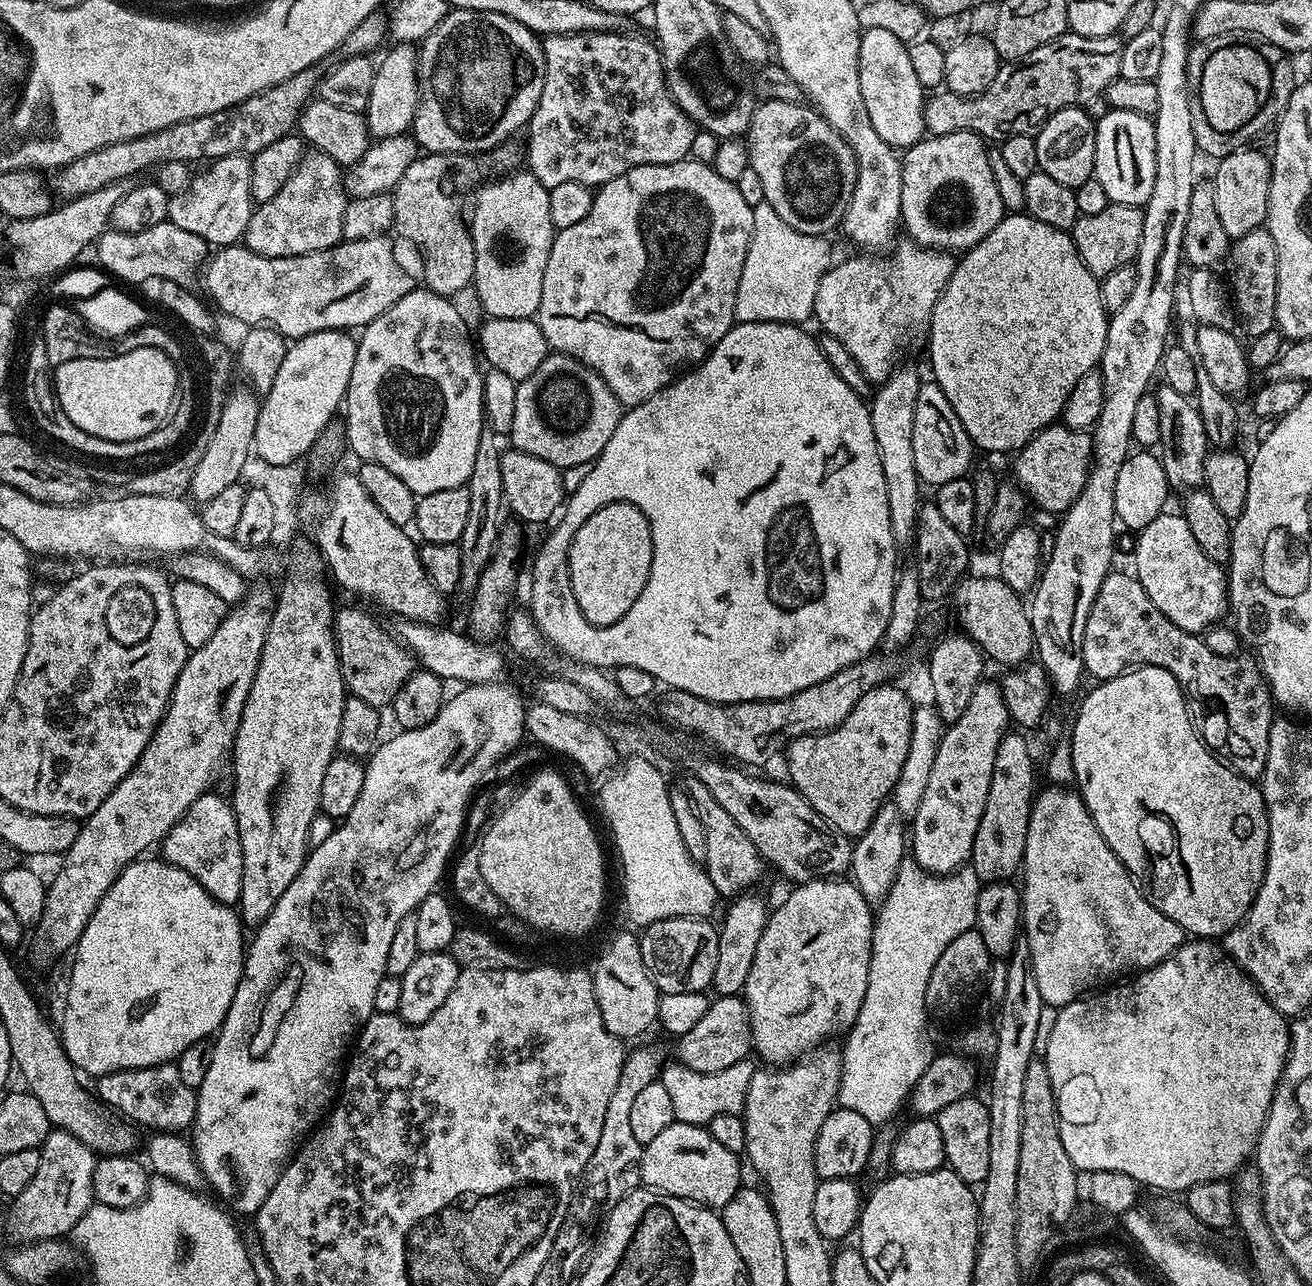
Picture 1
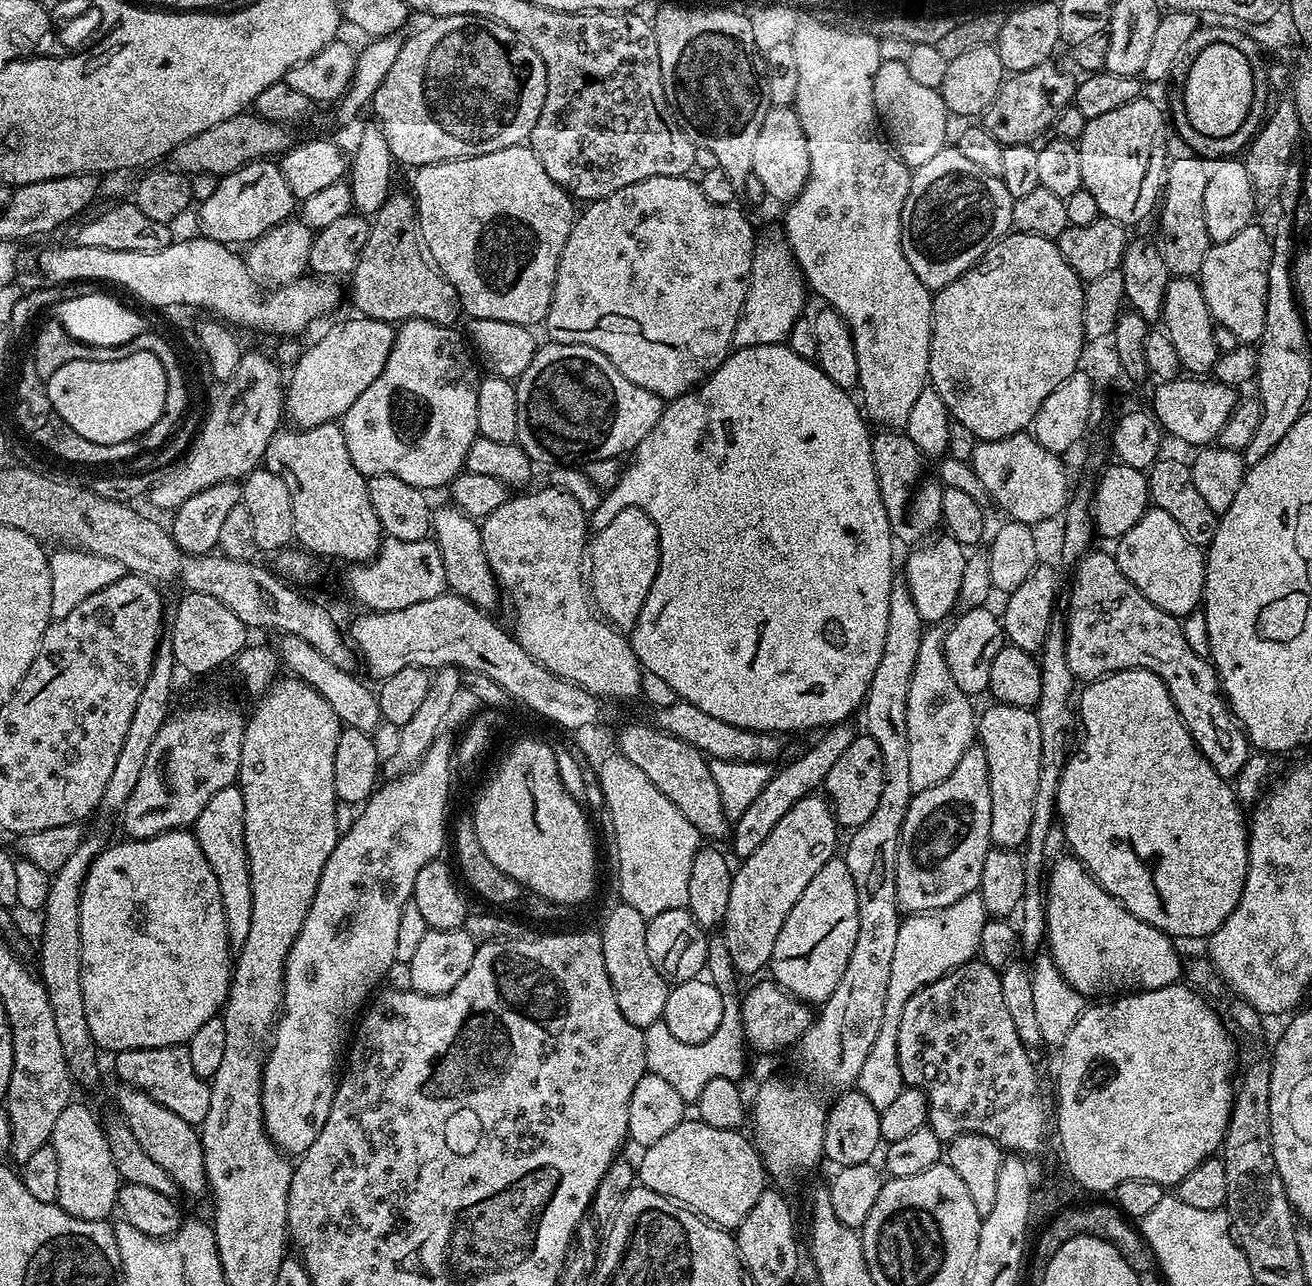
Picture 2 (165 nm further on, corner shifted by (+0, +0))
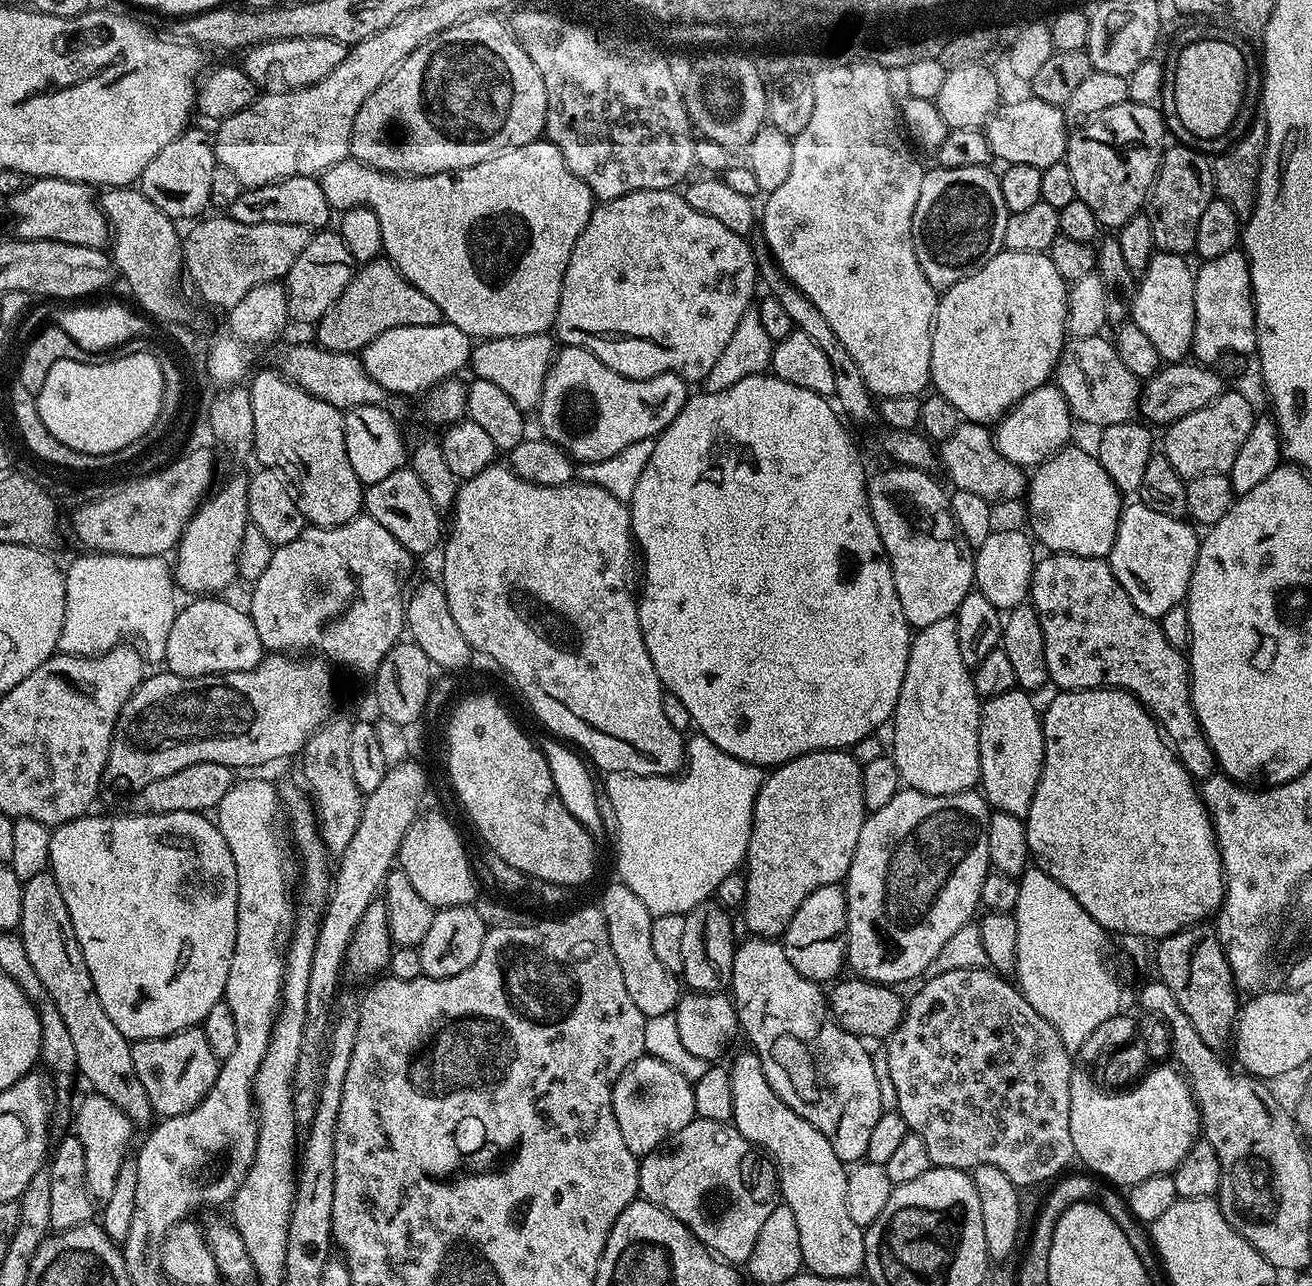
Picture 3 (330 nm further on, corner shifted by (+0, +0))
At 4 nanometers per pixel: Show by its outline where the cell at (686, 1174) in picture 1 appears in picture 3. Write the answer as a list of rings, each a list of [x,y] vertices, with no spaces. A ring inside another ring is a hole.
[[[694,1119],[677,1132],[674,1137],[674,1145],[676,1149],[673,1152],[664,1152],[665,1150],[657,1150],[648,1153],[647,1156],[640,1160],[640,1190],[639,1195],[643,1199],[649,1200],[652,1204],[657,1204],[662,1210],[666,1210],[674,1218],[678,1218],[678,1222],[682,1222],[694,1234],[694,1238],[698,1238],[698,1242],[702,1242],[704,1247],[714,1256],[720,1257],[721,1260],[733,1265],[747,1265],[750,1254],[754,1250],[754,1242],[758,1242],[758,1230],[762,1230],[766,1218],[770,1218],[770,1210],[774,1210],[780,1196],[780,1182],[776,1165],[761,1149],[750,1143],[740,1131],[731,1123],[723,1124],[722,1122],[710,1122],[709,1120]]]

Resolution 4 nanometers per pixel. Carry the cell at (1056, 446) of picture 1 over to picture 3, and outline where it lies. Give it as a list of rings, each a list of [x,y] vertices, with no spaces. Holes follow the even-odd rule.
[[[961,422],[954,434],[939,445],[938,455],[943,471],[948,471],[948,476],[952,479],[953,489],[978,494],[989,502],[1017,499],[1025,495],[1025,469],[1021,465],[1010,463],[997,450],[993,433],[983,424]]]

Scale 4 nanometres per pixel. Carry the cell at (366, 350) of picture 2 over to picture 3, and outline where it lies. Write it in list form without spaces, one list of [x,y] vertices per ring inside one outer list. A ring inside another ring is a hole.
[[[441,322],[434,326],[398,326],[378,334],[362,350],[362,361],[366,374],[378,382],[379,386],[385,388],[389,394],[397,392],[400,396],[416,396],[427,394],[436,385],[444,380],[453,379],[471,361],[472,349],[474,347],[473,337],[467,336],[458,326]]]

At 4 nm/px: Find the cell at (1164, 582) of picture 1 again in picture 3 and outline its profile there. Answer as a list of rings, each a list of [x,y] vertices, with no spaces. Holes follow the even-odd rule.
[[[1146,503],[1123,505],[1114,546],[1106,559],[1114,578],[1118,578],[1122,590],[1130,594],[1134,606],[1142,614],[1161,618],[1168,610],[1187,601],[1201,542],[1195,530],[1187,519],[1168,517]]]

